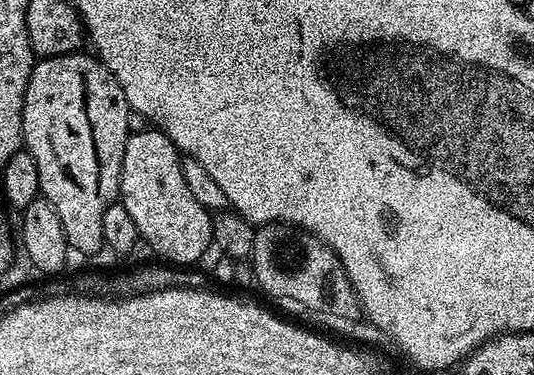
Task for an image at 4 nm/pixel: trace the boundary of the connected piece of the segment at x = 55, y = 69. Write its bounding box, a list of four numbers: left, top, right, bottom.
[23,51,129,253]

